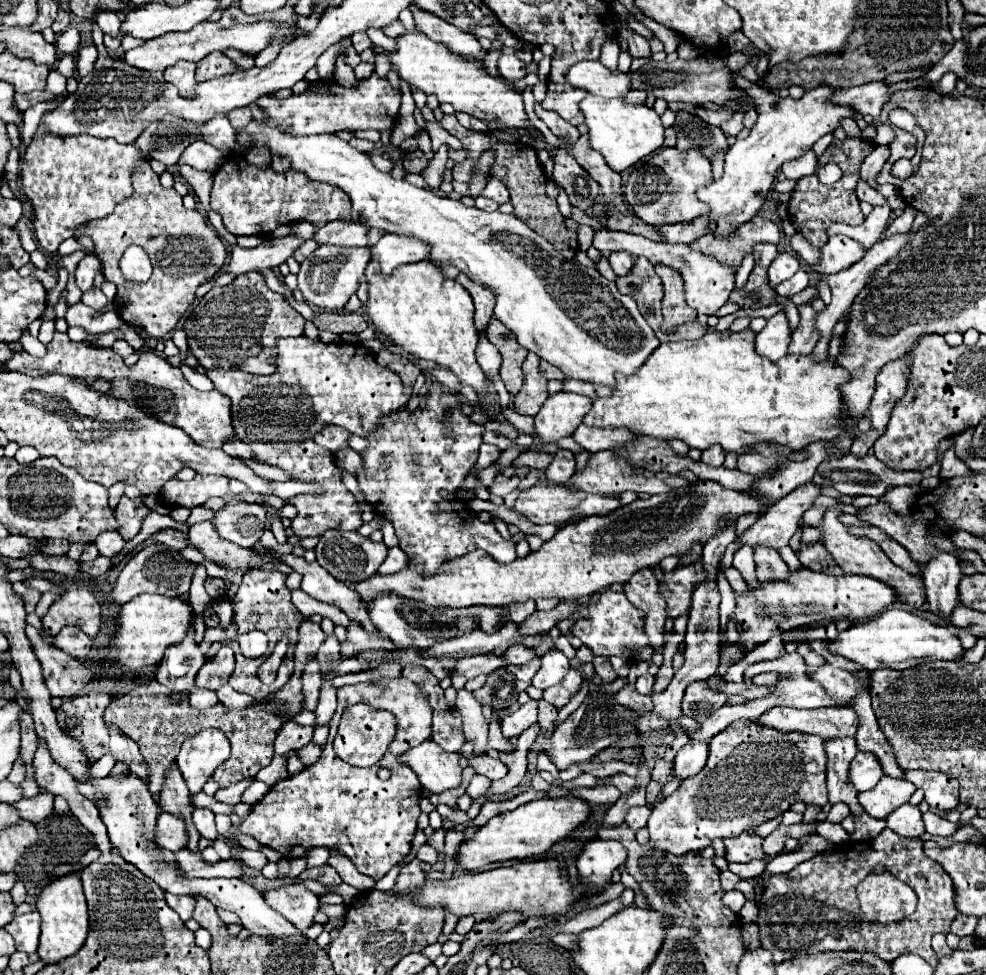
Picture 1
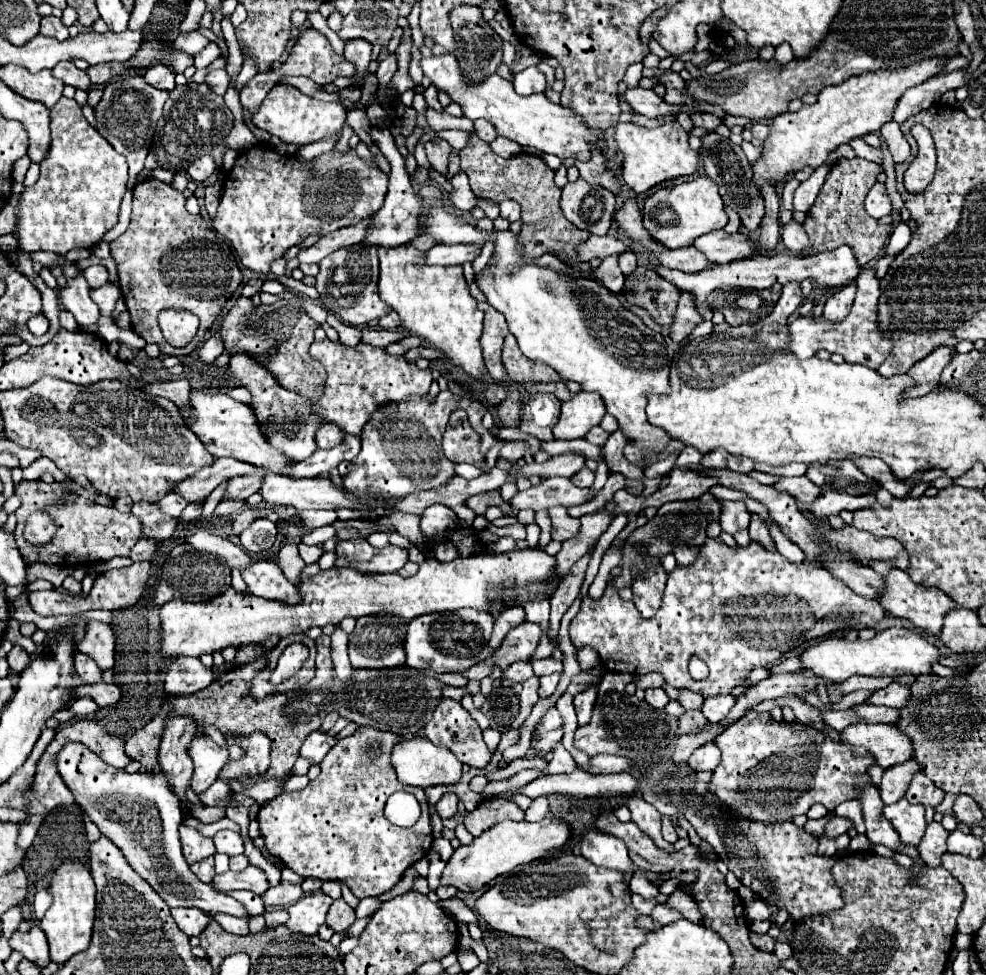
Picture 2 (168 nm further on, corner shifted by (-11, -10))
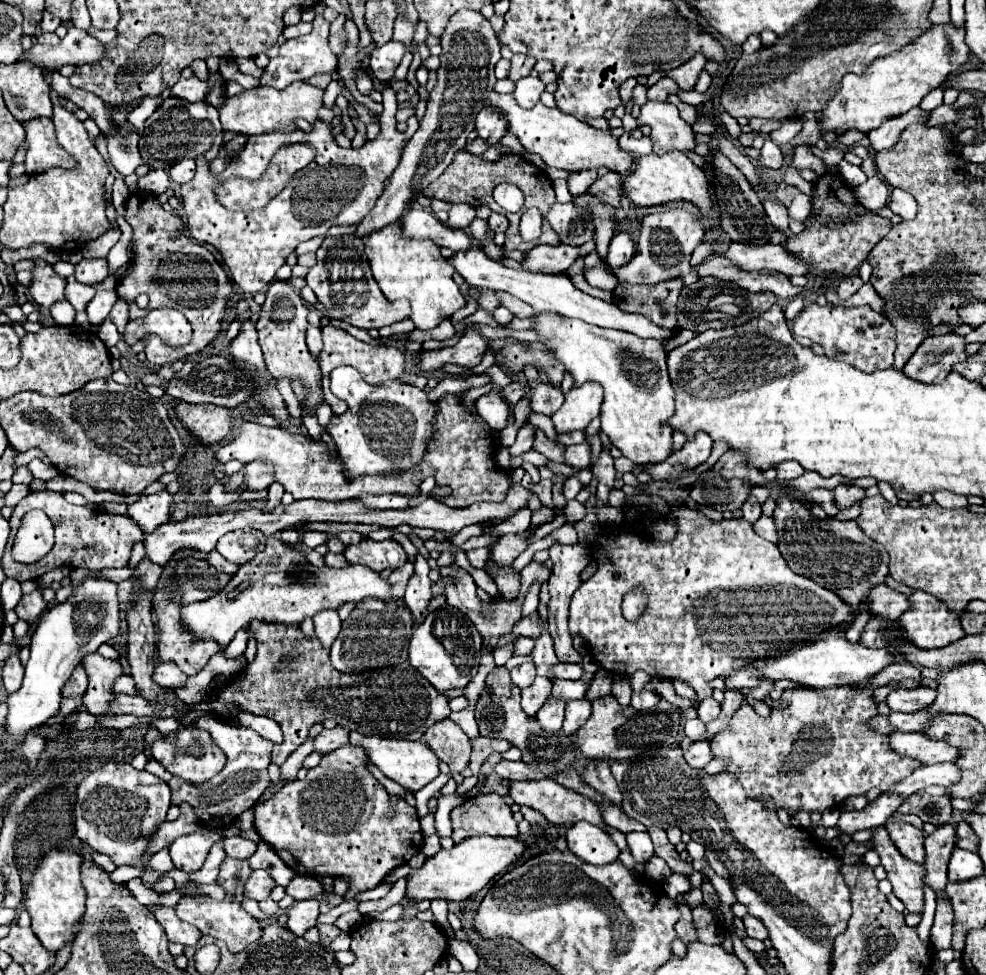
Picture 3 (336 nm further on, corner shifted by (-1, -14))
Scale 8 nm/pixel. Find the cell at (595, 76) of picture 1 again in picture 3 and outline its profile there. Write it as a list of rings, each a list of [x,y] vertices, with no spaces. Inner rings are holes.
[[[647,100],[641,106],[637,122],[651,126],[651,142],[655,154],[663,154],[673,148],[681,152],[695,148],[695,132],[685,120],[681,120],[677,108],[669,102]]]

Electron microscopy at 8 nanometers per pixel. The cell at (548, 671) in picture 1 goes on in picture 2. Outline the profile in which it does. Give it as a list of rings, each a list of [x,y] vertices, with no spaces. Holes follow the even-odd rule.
[[[549,674],[549,676],[541,676],[539,678],[539,696],[541,698],[549,698],[555,692],[557,682],[559,682],[559,676],[561,674]]]

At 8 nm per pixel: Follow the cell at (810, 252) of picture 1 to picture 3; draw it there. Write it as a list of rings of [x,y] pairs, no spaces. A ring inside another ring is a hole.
[[[763,200],[765,212],[771,220],[771,224],[779,230],[779,232],[787,232],[789,230],[789,216],[787,216],[787,208],[781,206],[777,200]]]

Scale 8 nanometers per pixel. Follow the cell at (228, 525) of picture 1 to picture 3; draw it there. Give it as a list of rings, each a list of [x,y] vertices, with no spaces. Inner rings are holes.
[[[253,528],[233,530],[217,542],[217,552],[225,560],[235,562],[235,564],[245,564],[263,548],[265,548],[265,536],[263,532],[253,530]]]

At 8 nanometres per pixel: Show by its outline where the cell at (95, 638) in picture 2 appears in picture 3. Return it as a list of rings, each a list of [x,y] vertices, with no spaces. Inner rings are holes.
[[[91,652],[89,656],[85,656],[85,660],[81,660],[81,666],[87,670],[89,676],[89,688],[83,698],[87,712],[95,716],[105,716],[109,700],[113,698],[111,684],[117,676],[123,674],[121,664],[117,660],[103,658],[99,652]]]

